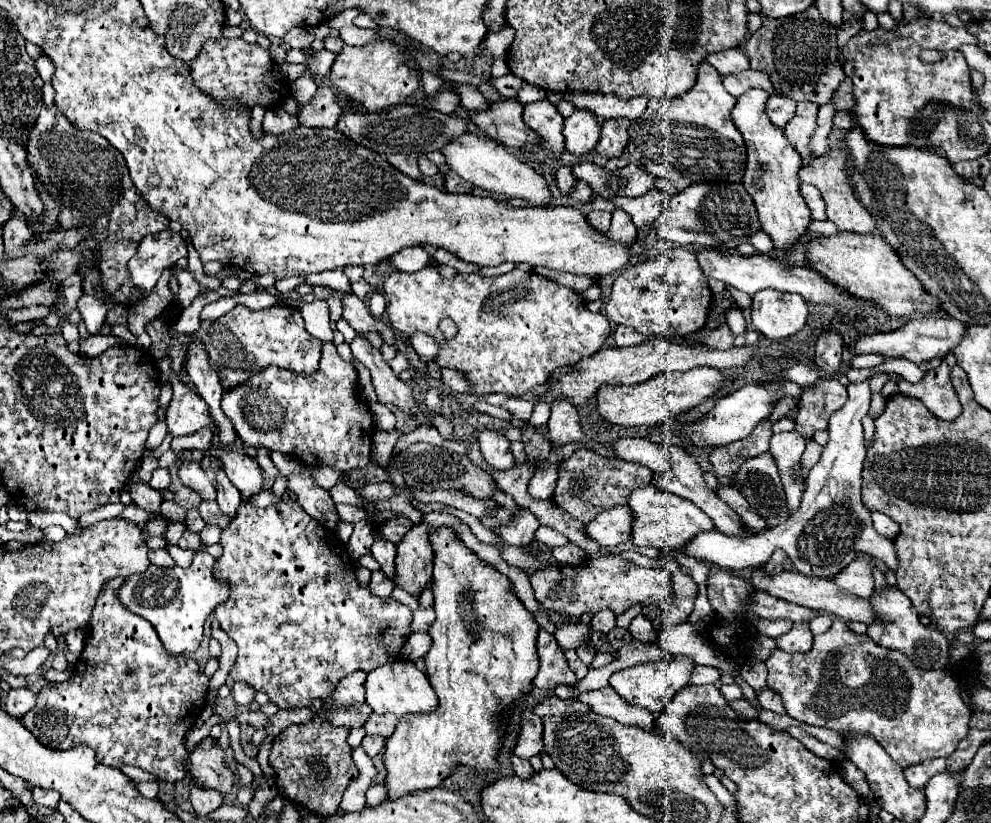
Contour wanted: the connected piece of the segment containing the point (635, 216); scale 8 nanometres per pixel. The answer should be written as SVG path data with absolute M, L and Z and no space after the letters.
M652 188L648 194L640 196L640 198L614 198L610 202L614 202L618 208L622 208L624 212L630 214L632 222L642 228L648 224L654 224L654 220L666 210L666 204L670 201L670 196L666 192L660 192L658 188Z

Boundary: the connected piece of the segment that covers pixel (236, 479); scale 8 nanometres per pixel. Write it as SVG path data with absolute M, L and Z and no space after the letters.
M210 444L208 454L214 462L222 464L222 470L226 472L230 482L242 492L244 500L258 494L260 488L264 486L264 478L258 468L258 462L252 460L248 454L230 448L218 448L214 444Z

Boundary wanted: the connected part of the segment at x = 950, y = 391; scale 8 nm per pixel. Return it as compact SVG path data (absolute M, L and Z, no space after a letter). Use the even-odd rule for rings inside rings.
M948 354L942 364L934 370L928 370L920 382L912 384L902 380L898 384L900 392L922 400L934 416L942 420L956 420L962 414L962 404L958 404L958 396L950 384L950 372L954 366L954 354Z

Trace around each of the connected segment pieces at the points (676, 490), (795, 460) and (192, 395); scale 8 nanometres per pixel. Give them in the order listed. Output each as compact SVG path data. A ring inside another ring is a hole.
M666 446L668 454L670 454L670 470L664 472L664 474L656 474L654 476L654 484L662 490L668 490L680 498L686 498L686 500L692 500L700 510L704 510L712 522L716 524L716 528L722 532L722 534L728 534L728 536L754 536L754 532L742 532L742 520L738 514L732 512L732 508L728 508L728 504L724 504L714 490L710 490L702 478L702 470L696 462L696 458L682 446Z
M797 431L774 434L770 438L770 454L776 460L790 512L798 510L802 492L806 488L804 486L806 474L802 472L802 462L800 462L805 447L805 438Z
M172 382L172 388L174 388L174 396L172 396L170 408L168 408L168 412L166 412L168 434L170 434L170 436L186 436L186 434L198 432L200 428L210 428L212 432L216 432L216 424L214 424L214 420L210 420L210 412L208 412L208 408L206 408L206 402L202 400L202 396L198 396L198 392L194 392L194 388L188 388L188 386L184 386L184 384L174 386L174 382Z

